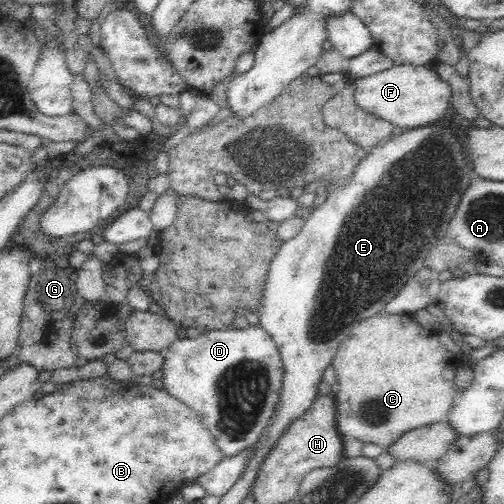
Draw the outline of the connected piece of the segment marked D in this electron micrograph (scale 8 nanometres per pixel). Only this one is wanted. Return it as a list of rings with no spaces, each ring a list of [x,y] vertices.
[[[259,325],[246,330],[223,329],[202,332],[197,338],[177,338],[162,352],[162,384],[170,396],[192,409],[215,438],[218,448],[228,456],[255,446],[269,425],[281,399],[284,365],[277,344]]]

